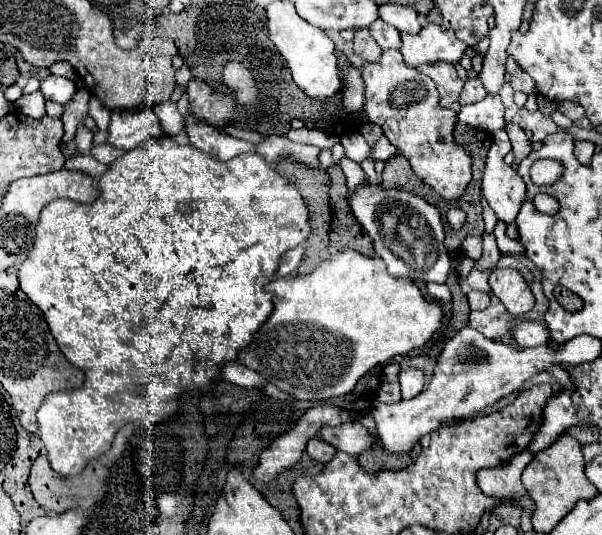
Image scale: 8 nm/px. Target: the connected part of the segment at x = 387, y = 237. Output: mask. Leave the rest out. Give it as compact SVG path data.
M359 184L349 194L349 208L357 222L367 230L373 240L375 254L385 262L387 270L395 278L409 278L419 282L445 284L449 274L449 256L443 244L443 220L435 206L399 188L385 188L381 184Z

